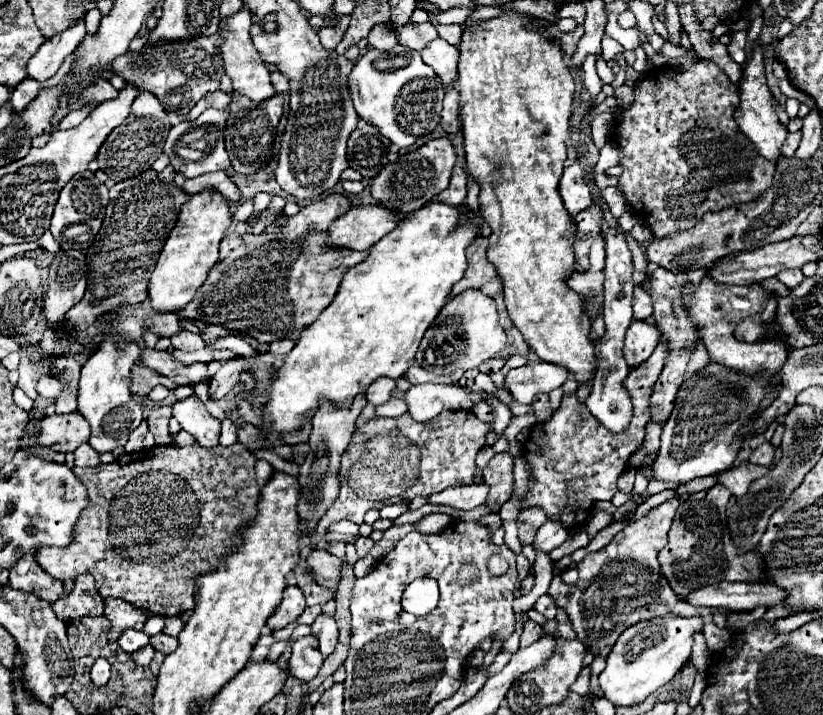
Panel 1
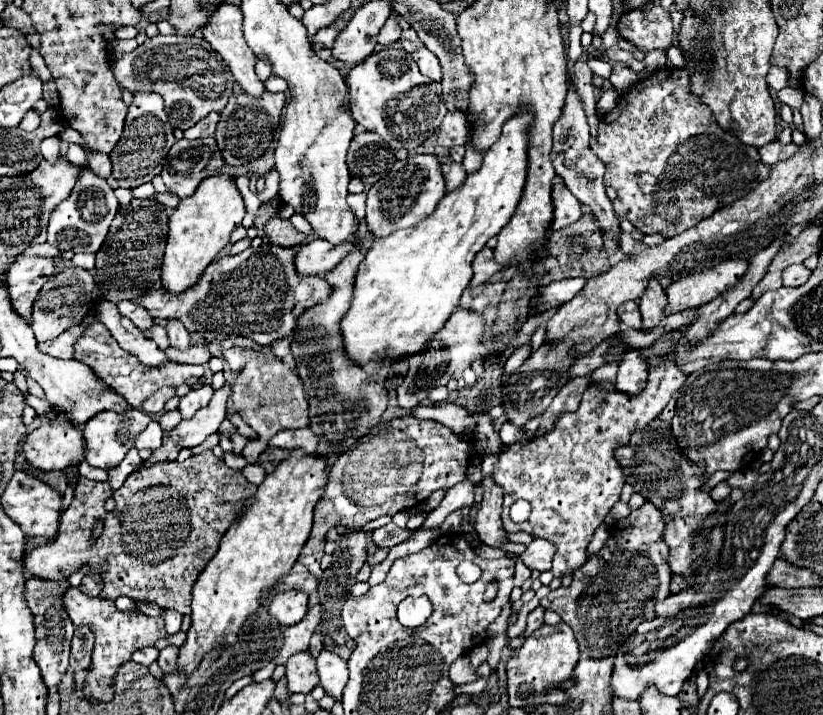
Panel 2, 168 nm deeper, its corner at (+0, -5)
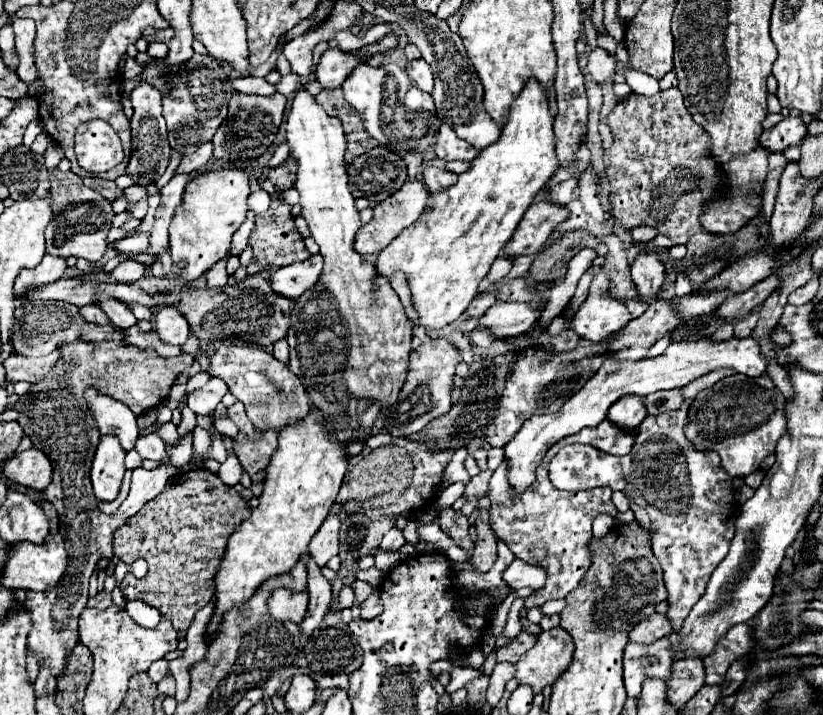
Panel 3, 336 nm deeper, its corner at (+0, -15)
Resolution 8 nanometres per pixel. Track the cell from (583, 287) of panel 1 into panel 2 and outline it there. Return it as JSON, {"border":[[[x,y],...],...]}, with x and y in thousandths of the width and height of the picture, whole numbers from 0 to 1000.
{"border":[[[691,387],[691,390],[684,390],[684,393],[672,393],[655,407],[657,415],[648,424],[648,429],[655,432],[655,435],[682,429],[684,424],[694,421],[711,401],[711,396],[713,393],[708,387]]]}

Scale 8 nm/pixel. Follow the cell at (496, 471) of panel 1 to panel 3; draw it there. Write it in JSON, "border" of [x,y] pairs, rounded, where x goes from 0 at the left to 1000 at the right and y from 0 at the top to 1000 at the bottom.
{"border":[[[582,712],[582,723],[580,723],[580,759],[577,759],[577,773],[572,779],[572,790],[577,793],[577,799],[582,801],[592,801],[599,787],[601,787],[601,745],[594,740],[594,717]]]}

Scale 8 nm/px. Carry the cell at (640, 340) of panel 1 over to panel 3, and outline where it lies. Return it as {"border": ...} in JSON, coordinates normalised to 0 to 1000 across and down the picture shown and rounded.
{"border":[[[762,552],[762,558],[747,564],[747,569],[742,569],[738,580],[738,586],[757,603],[774,603],[784,583],[786,572],[781,566],[781,558],[772,558],[772,552]]]}

